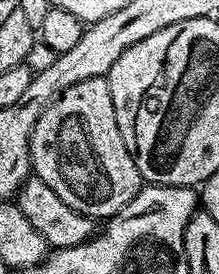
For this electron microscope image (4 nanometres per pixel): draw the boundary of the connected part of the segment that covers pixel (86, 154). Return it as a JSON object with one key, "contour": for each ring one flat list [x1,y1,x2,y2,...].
{"contour":[[95,77,74,83,56,100,42,111,38,123,34,123,34,131,30,139,30,159,32,173,69,205,74,211,93,219,113,217,142,187,142,178,126,143,122,139,122,131,118,131,118,119,114,115,114,99,110,99,110,87,107,77]]}

